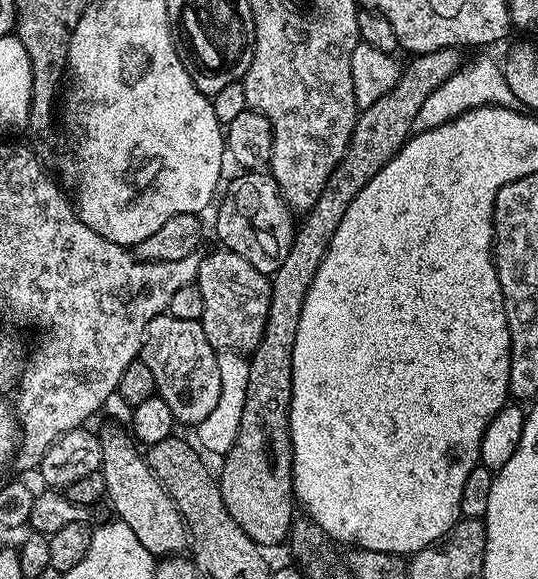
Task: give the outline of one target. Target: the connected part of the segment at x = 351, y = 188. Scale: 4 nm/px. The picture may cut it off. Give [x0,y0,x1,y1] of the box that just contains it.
[217,47,465,548]

